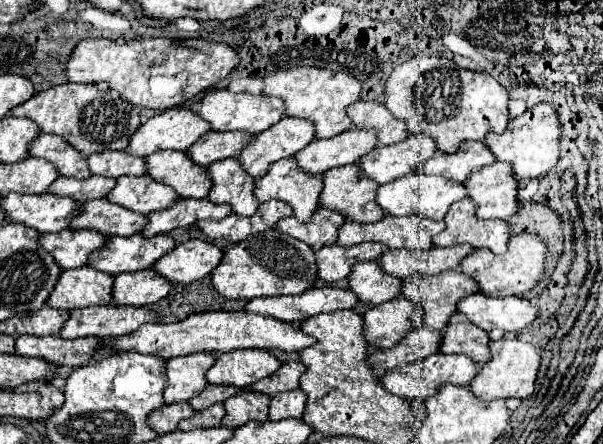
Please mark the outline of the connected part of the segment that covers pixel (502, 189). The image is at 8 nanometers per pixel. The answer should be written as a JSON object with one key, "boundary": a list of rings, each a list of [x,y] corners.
{"boundary":[[[494,162],[472,172],[466,190],[478,206],[478,218],[508,220],[518,212],[518,182],[508,162]]]}

